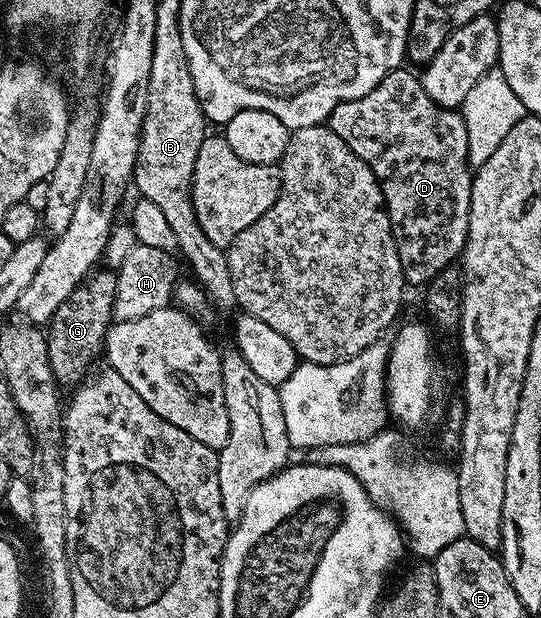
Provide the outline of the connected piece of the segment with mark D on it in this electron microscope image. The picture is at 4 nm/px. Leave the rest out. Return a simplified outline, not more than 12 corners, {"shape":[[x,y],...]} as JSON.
{"shape":[[408,69],[329,126],[373,169],[403,278],[462,256],[473,168],[458,110]]}

